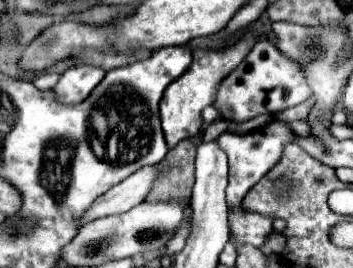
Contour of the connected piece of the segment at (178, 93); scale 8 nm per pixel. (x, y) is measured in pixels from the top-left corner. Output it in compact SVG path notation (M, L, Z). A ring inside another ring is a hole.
M245 32L241 40L237 40L235 44L223 48L223 50L193 50L193 62L187 68L187 72L183 72L177 80L173 80L161 98L161 124L163 124L163 134L167 140L167 146L173 148L177 142L185 140L185 138L193 138L201 132L203 126L203 108L213 104L213 96L215 96L215 88L217 84L249 54L249 50L255 44L255 32Z

